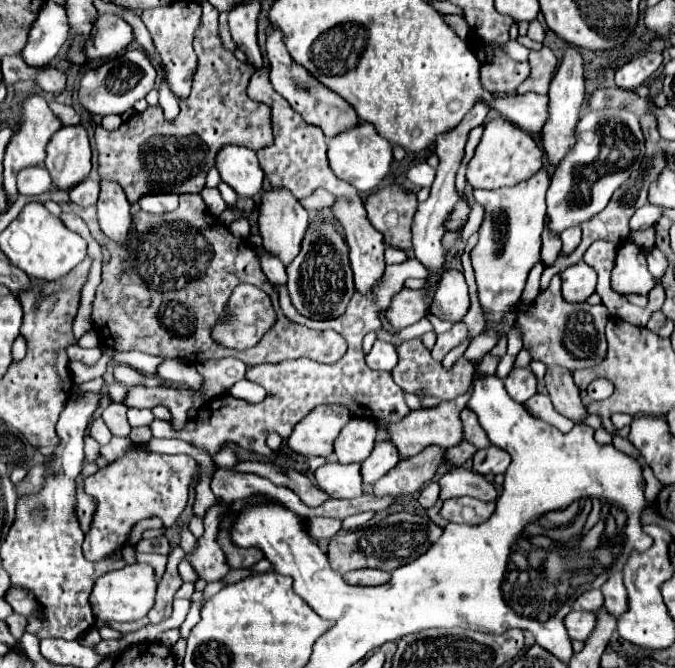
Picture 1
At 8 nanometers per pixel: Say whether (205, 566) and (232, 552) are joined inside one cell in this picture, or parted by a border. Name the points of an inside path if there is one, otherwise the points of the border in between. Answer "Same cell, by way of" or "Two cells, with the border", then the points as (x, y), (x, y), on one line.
Two cells, with the border (223, 523), (219, 527), (218, 544), (222, 547), (231, 569)

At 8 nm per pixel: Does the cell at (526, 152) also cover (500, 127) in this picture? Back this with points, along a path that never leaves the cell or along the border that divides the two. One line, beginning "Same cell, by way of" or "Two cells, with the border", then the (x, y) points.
Same cell, by way of (522, 153)

